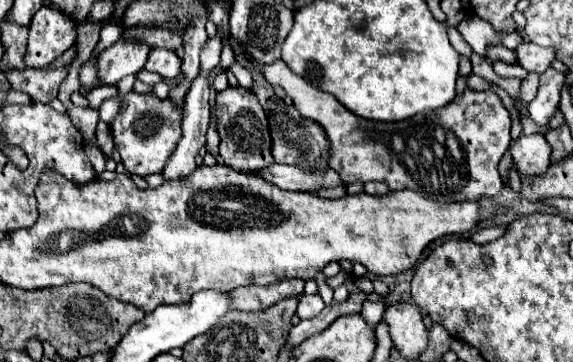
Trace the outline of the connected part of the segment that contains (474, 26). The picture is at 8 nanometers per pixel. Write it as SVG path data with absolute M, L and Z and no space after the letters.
M466 16L460 24L458 24L458 32L462 34L462 38L472 46L472 50L484 58L486 50L490 44L508 44L508 48L516 48L522 38L520 34L506 34L506 32L496 32L492 28L490 22L478 18L478 16Z

